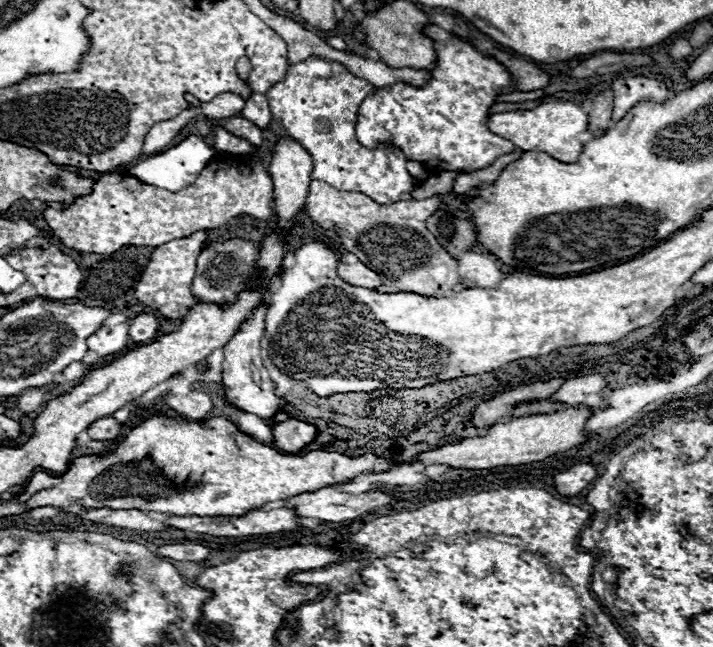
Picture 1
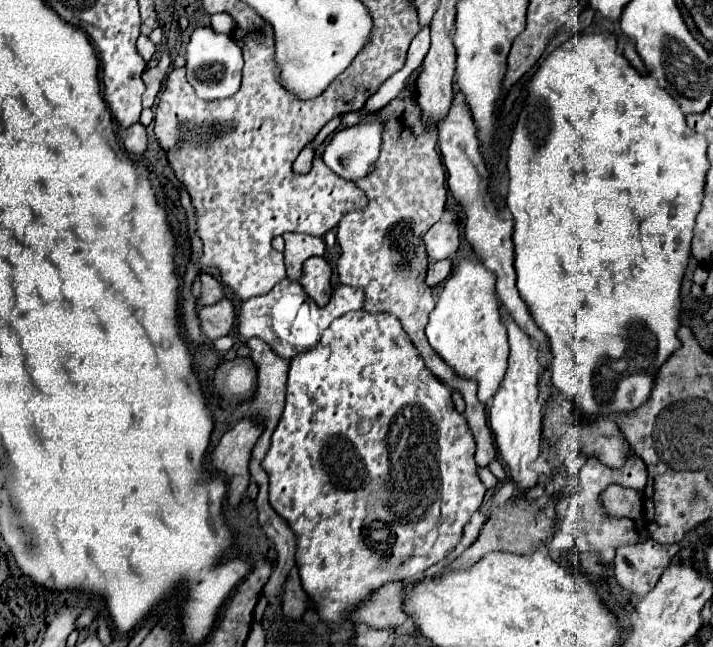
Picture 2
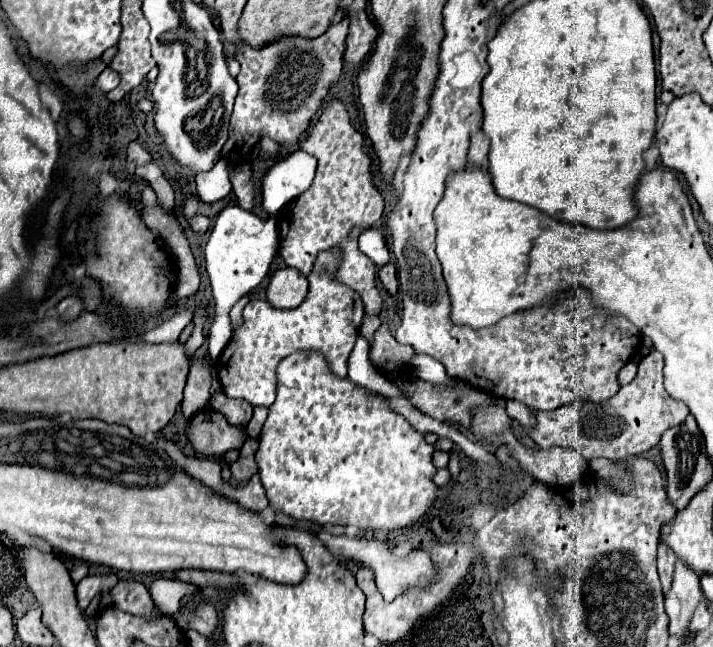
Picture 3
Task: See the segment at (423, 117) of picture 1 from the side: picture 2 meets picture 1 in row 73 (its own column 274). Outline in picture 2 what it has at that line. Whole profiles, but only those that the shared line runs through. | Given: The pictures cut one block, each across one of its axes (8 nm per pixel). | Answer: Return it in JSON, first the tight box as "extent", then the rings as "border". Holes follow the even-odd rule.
{"extent":[262,310,486,628],"border":[[[366,310],[346,312],[344,316],[336,318],[322,334],[320,342],[300,352],[292,358],[290,370],[288,370],[288,388],[286,388],[286,406],[280,416],[280,422],[272,434],[272,444],[262,460],[262,468],[270,476],[270,504],[272,508],[292,526],[292,530],[298,536],[298,552],[296,552],[296,566],[300,572],[302,588],[306,594],[314,600],[314,606],[320,614],[320,620],[326,628],[342,628],[344,624],[354,626],[348,616],[360,608],[376,590],[380,590],[384,584],[394,580],[406,580],[406,578],[418,578],[426,568],[432,564],[442,562],[462,540],[464,526],[470,522],[472,514],[480,508],[482,498],[486,494],[486,488],[482,486],[482,480],[478,476],[478,466],[474,462],[476,454],[476,440],[468,426],[468,420],[454,408],[454,402],[450,398],[450,388],[442,384],[432,372],[424,366],[424,360],[416,346],[412,344],[410,336],[404,332],[400,320],[392,314],[370,314]],[[372,526],[382,526],[386,530],[386,538],[374,540],[370,536]]]}

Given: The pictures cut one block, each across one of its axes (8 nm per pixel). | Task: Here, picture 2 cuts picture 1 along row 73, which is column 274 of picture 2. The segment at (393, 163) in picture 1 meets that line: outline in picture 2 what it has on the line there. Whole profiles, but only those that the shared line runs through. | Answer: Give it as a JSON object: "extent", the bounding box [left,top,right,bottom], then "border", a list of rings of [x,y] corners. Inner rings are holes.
{"extent":[238,286,280,354],"border":[[[276,286],[272,292],[264,294],[264,296],[256,296],[256,298],[246,300],[240,308],[238,332],[240,332],[240,340],[246,342],[248,338],[258,336],[264,342],[268,342],[274,352],[280,354],[278,334],[272,328],[272,316],[270,316],[274,302],[276,302]]]}

